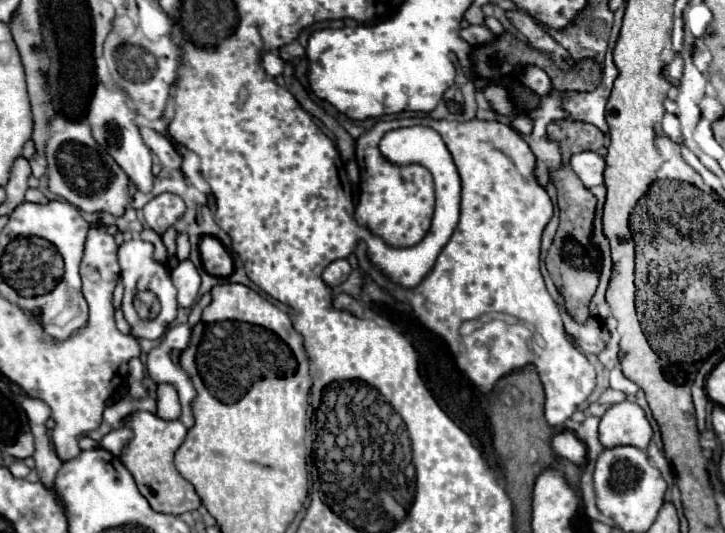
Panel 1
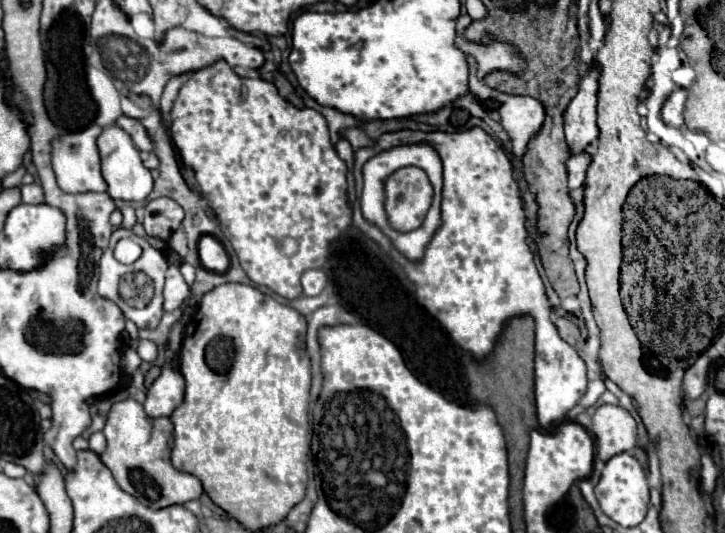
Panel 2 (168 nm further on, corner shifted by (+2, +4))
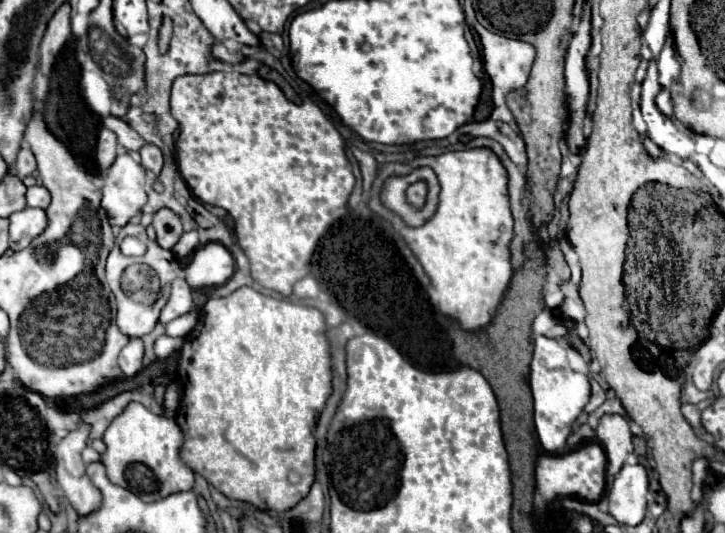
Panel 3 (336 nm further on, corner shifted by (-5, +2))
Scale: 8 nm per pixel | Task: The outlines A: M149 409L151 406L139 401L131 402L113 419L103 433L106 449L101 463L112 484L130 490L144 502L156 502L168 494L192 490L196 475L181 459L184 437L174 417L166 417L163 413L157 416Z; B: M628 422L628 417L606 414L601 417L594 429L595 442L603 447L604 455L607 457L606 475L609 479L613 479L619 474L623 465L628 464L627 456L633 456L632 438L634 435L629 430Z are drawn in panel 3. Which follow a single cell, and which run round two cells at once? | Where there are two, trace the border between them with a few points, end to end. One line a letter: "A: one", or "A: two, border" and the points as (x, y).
A: one
B: one

